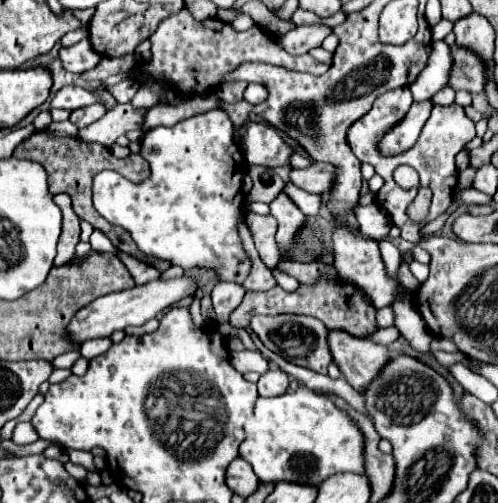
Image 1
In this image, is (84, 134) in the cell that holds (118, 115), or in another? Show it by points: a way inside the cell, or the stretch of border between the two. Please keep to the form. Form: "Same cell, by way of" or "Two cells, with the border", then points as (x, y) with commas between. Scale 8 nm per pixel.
Same cell, by way of (101, 128)

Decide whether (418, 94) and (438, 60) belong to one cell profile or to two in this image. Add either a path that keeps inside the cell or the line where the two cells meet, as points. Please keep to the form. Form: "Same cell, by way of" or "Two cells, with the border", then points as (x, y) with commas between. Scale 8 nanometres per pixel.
Same cell, by way of (431, 77)

